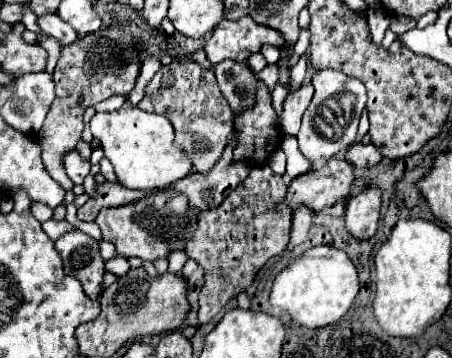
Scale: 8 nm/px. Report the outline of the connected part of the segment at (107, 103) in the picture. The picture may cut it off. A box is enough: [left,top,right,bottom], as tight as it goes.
[95,96,125,112]

